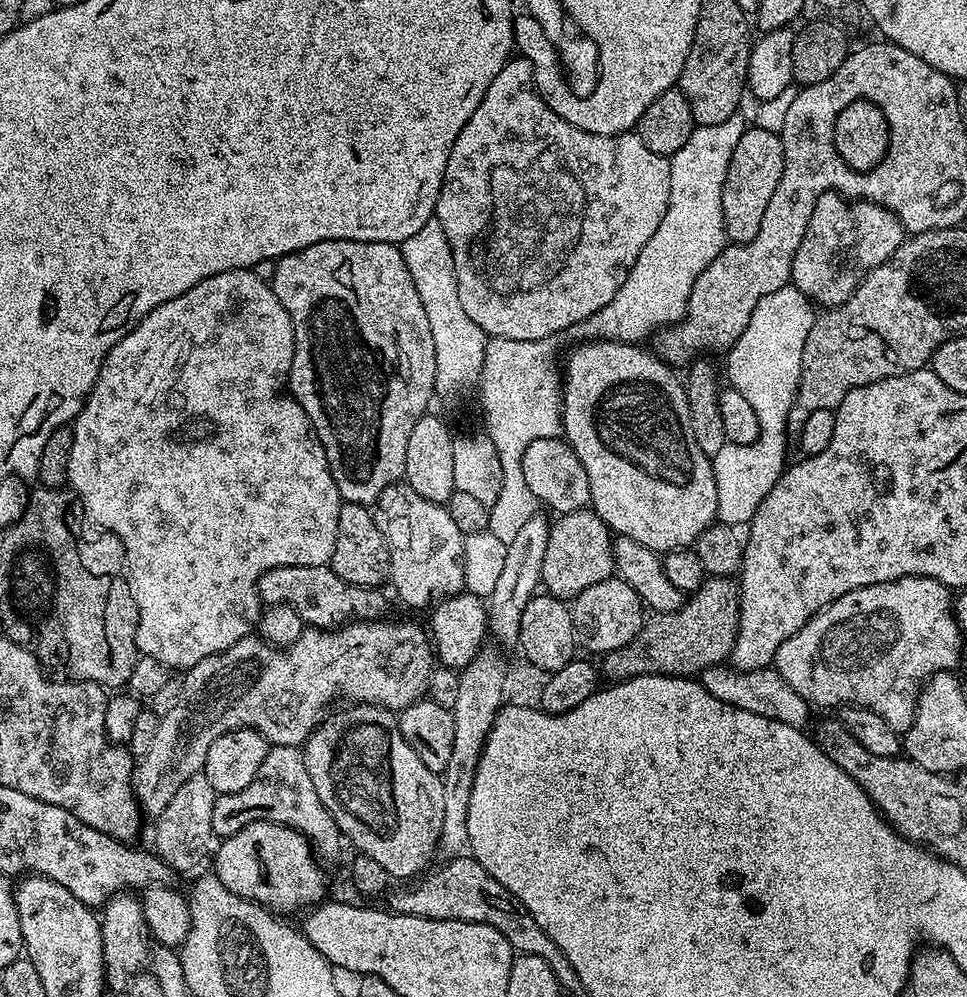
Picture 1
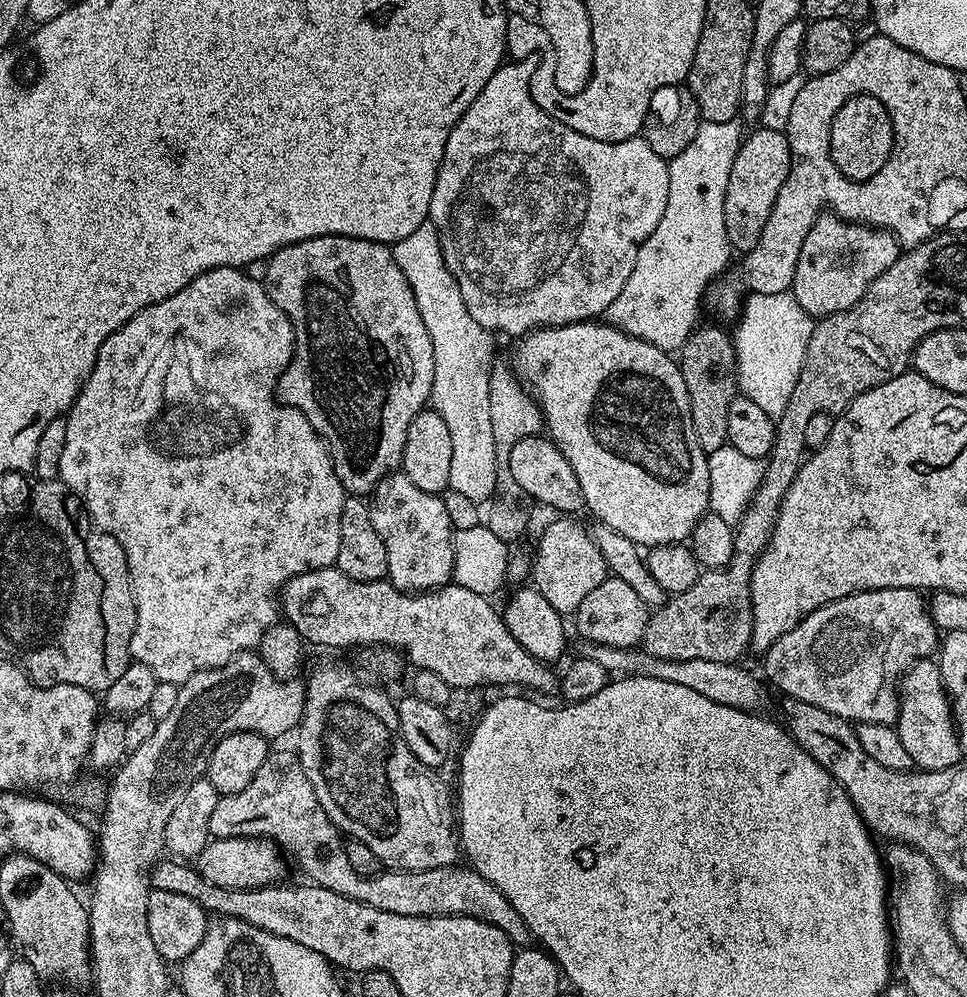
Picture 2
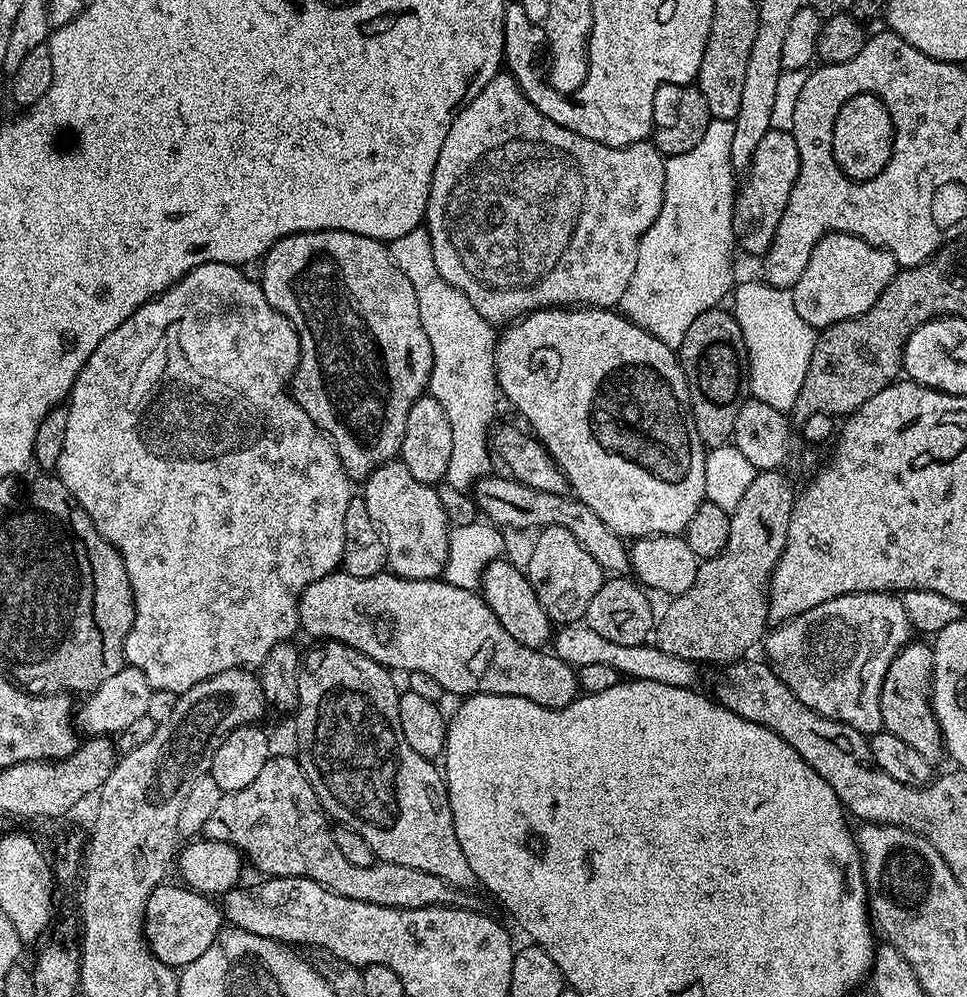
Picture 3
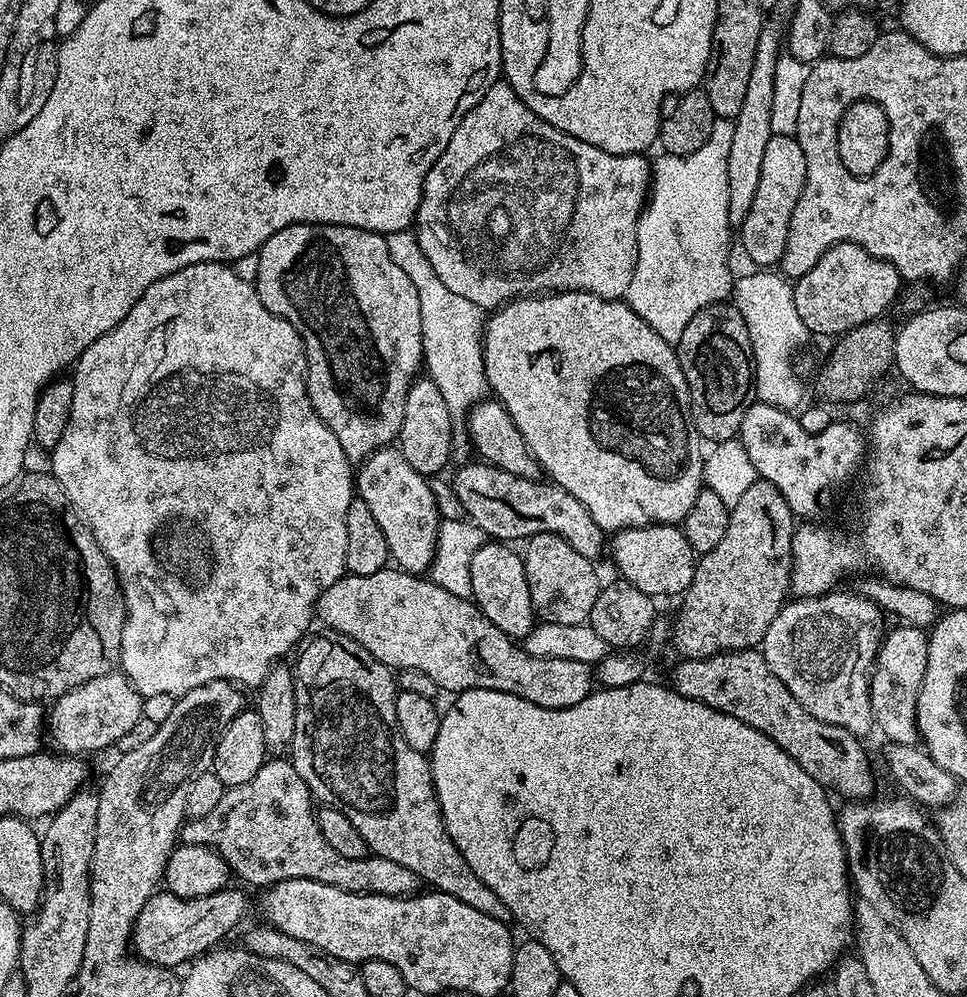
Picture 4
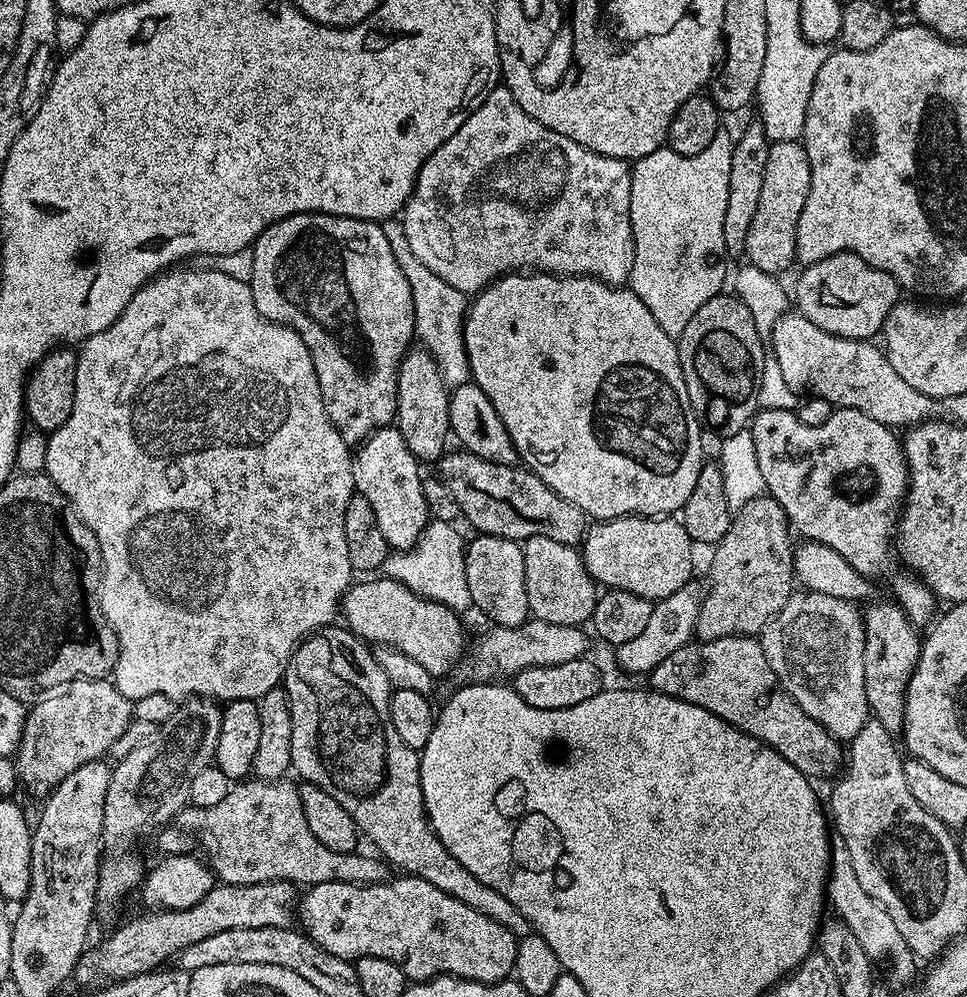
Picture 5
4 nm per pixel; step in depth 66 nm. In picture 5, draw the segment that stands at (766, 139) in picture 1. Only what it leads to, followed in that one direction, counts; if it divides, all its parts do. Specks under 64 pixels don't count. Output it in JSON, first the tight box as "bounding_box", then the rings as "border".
{"bounding_box":[744,140,810,277],"border":[[[800,140],[790,142],[771,141],[766,158],[766,175],[762,181],[762,195],[758,202],[758,211],[750,222],[750,231],[746,234],[744,256],[747,263],[768,275],[779,277],[788,267],[796,264],[796,235],[798,234],[798,214],[806,206],[806,194],[810,194],[810,158]]]}

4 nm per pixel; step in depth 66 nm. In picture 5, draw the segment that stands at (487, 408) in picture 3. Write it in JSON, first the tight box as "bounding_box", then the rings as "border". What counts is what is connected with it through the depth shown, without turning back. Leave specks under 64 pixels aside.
{"bounding_box":[382,219,470,389],"border":[[[399,219],[383,221],[382,227],[402,274],[406,274],[406,282],[410,282],[410,294],[414,294],[415,339],[432,355],[449,389],[469,383],[468,354],[464,345],[464,318],[470,307],[469,297],[462,290],[454,290],[450,282],[442,282],[434,270],[414,258],[414,250],[410,250],[410,242],[406,242],[404,226]]]}

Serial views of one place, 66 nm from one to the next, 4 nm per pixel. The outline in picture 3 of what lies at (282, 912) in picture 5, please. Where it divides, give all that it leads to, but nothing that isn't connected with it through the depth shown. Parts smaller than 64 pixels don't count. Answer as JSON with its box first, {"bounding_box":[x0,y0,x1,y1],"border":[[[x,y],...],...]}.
{"bounding_box":[144,885,222,970],"border":[[[157,885],[146,902],[144,939],[157,960],[175,970],[183,970],[194,958],[210,950],[210,942],[222,930],[222,908],[215,899],[194,892],[187,886]]]}

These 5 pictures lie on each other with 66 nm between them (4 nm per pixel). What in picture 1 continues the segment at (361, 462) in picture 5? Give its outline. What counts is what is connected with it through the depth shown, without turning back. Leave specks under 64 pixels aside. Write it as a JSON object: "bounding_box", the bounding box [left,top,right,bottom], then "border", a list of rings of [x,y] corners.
{"bounding_box":[374,482,465,608],"border":[[[397,482],[390,485],[377,498],[374,505],[374,515],[378,530],[384,535],[384,541],[390,554],[390,584],[396,587],[400,600],[412,608],[428,608],[458,596],[465,591],[464,586],[464,537],[454,526],[447,507],[434,502],[426,502],[422,494],[417,494],[409,484]]]}

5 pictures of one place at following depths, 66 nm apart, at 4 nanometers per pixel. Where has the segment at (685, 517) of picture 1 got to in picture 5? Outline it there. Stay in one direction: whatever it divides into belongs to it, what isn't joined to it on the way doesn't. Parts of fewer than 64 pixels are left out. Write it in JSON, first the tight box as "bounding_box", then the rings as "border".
{"bounding_box":[464,274,706,522],"border":[[[510,274],[502,276],[495,283],[489,284],[483,292],[479,293],[471,301],[468,314],[464,318],[464,334],[464,345],[468,354],[471,379],[483,390],[486,398],[490,398],[494,410],[498,410],[498,418],[502,418],[502,422],[516,447],[516,455],[522,461],[523,467],[538,478],[542,478],[542,482],[546,482],[546,486],[550,486],[550,490],[554,490],[554,494],[566,498],[566,502],[578,506],[578,510],[582,510],[585,517],[591,518],[596,522],[613,520],[619,516],[658,516],[668,518],[683,509],[686,498],[690,498],[690,490],[694,490],[694,482],[698,482],[698,474],[706,462],[704,444],[700,441],[702,425],[696,419],[694,410],[690,406],[690,394],[686,394],[686,382],[680,365],[680,350],[677,341],[670,334],[666,334],[666,330],[662,330],[662,326],[658,326],[658,322],[654,322],[654,314],[650,314],[650,310],[646,310],[646,304],[638,298],[638,294],[632,292],[631,287],[603,284],[600,280],[593,279],[592,276],[549,276],[547,274]]]}

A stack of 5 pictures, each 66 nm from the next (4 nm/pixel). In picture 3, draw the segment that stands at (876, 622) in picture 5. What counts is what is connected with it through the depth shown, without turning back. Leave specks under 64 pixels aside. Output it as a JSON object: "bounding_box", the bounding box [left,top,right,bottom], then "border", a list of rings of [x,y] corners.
{"bounding_box":[880,642,944,761],"border":[[[909,642],[900,649],[900,653],[890,662],[886,678],[882,682],[880,709],[882,710],[883,731],[898,734],[902,742],[914,746],[922,758],[939,761],[944,752],[944,740],[940,736],[940,727],[932,713],[930,685],[932,682],[932,644]]]}

